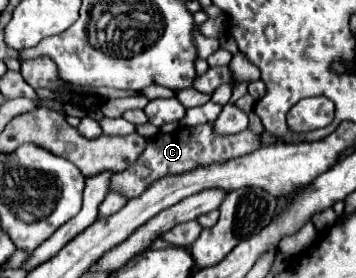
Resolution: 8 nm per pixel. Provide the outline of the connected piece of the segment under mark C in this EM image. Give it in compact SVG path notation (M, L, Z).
M206 122L200 126L182 126L182 130L174 130L174 132L158 132L154 136L148 138L148 144L144 148L144 152L138 156L136 164L132 164L132 168L126 168L124 172L118 172L112 176L110 180L110 192L120 192L124 198L132 200L134 196L140 196L152 182L160 180L162 176L168 174L184 174L184 172L192 172L198 166L208 166L208 164L222 164L234 158L242 158L248 156L252 152L256 152L258 148L262 148L262 140L260 134L252 132L252 130L244 130L232 136L220 136L214 132L214 122Z

